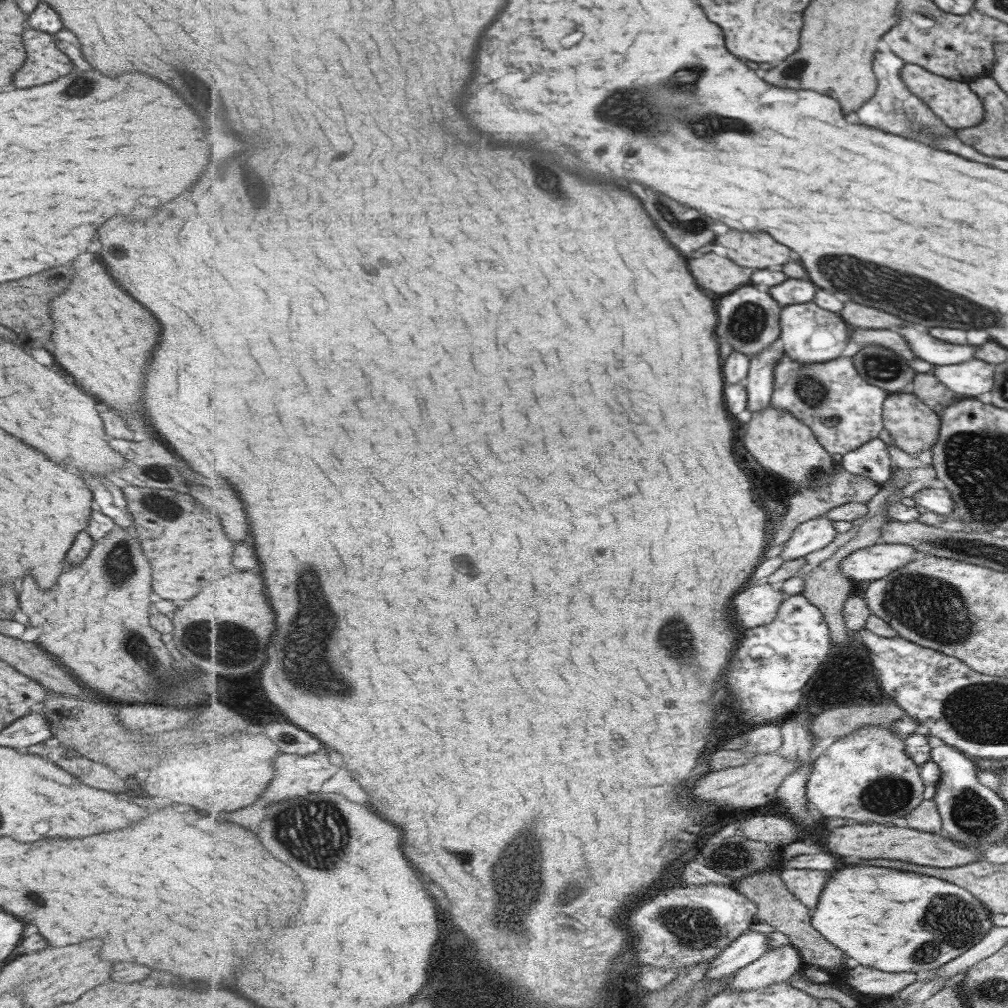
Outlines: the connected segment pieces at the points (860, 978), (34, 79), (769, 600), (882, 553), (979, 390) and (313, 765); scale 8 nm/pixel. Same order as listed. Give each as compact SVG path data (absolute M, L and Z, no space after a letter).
M857 966L849 972L847 985L863 994L873 994L877 997L895 997L895 994L905 987L915 983L915 973L885 974L867 966Z
M25 30L21 36L25 46L25 62L13 74L13 86L29 88L37 84L47 84L65 76L74 69L72 62L60 50L57 50L52 35L40 30Z
M752 584L734 602L739 626L746 630L771 624L789 596L778 585Z
M875 543L852 552L840 564L840 572L854 580L876 581L917 557L916 550L905 544Z
M975 356L951 366L935 366L931 375L961 398L976 399L993 386L993 368Z
M323 751L309 756L281 753L273 758L273 766L275 776L261 794L265 803L315 794L339 772Z

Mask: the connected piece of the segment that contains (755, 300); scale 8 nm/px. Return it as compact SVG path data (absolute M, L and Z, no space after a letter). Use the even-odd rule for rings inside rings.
M753 284L743 286L719 302L717 312L721 316L721 326L717 326L717 332L721 340L730 344L733 350L753 358L763 353L766 348L770 348L782 335L780 325L782 309L768 289L763 290L762 287Z

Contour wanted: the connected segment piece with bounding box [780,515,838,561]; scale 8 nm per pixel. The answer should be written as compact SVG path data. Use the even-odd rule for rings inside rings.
M825 515L804 522L784 543L780 556L786 561L803 558L815 550L821 550L831 545L836 540L837 533L833 521L826 518Z

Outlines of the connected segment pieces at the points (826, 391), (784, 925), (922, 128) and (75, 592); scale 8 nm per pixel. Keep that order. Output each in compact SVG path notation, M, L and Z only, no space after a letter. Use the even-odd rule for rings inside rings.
M850 353L844 354L841 358L835 358L831 362L816 365L801 364L785 355L775 368L775 386L771 400L772 406L789 411L797 419L807 424L819 442L831 454L843 455L857 450L861 445L877 438L879 431L883 428L885 394L885 390L873 386L864 376L860 375L853 364L853 357Z
M778 870L749 876L738 881L736 888L759 907L756 922L766 922L774 926L779 932L786 934L790 938L791 944L800 950L800 955L805 964L819 967L829 973L845 970L845 962L843 962L845 954L843 954L843 950L833 946L812 925L813 914L811 910L788 889Z
M891 51L876 54L873 61L875 71L875 92L858 111L859 122L882 131L901 135L908 139L924 142L925 139L938 139L945 135L955 135L955 130L945 126L920 98L911 94L900 79L900 68L904 62Z
M115 525L101 540L95 540L92 543L92 547L87 553L87 558L84 558L83 562L79 563L79 566L75 564L71 570L65 572L65 574L61 574L61 576L57 578L57 582L51 586L49 592L41 592L41 590L35 586L35 582L33 582L29 576L25 576L17 600L19 600L21 612L25 612L25 614L29 616L29 622L31 622L33 626L39 624L39 628L43 630L43 634L37 638L37 642L43 642L43 644L39 644L39 646L41 646L45 652L51 654L56 660L59 660L59 663L67 669L70 674L73 674L75 678L79 676L79 682L83 682L87 688L95 690L98 696L102 697L106 702L111 702L111 700L125 700L125 704L131 704L131 700L135 700L135 704L152 704L156 703L160 698L160 694L164 695L167 689L179 679L180 671L176 671L177 664L174 663L171 655L169 655L164 648L164 644L160 640L160 634L148 623L150 610L147 610L147 608L151 608L151 606L149 606L149 598L147 598L147 596L151 594L151 586L149 586L149 584L151 584L151 568L149 568L147 558L141 554L141 548L139 548L139 542L137 542L135 533L131 529L127 530ZM85 630L95 632L95 634L97 634L97 642L87 640Z

